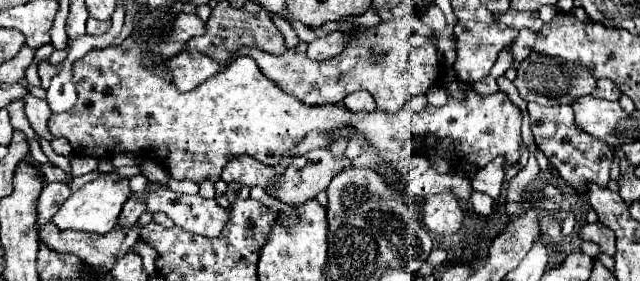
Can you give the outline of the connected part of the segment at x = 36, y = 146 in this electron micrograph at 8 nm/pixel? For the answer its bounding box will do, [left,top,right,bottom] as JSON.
[25,136,51,165]

